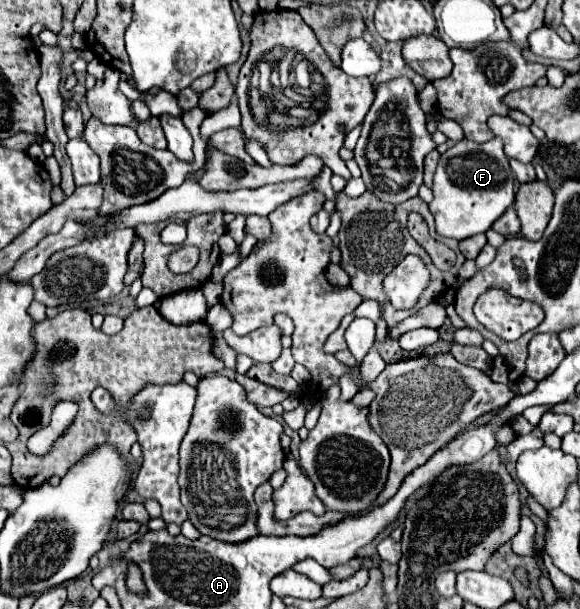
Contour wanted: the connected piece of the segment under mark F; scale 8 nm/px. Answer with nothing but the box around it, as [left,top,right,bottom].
[429,138,513,240]

